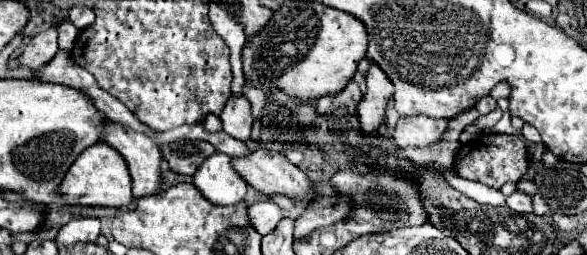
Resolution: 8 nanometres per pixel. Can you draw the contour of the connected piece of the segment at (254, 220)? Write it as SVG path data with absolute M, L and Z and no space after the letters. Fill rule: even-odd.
M257 202L247 210L247 216L251 228L255 228L263 236L269 234L275 228L275 224L283 218L283 210L273 202Z

